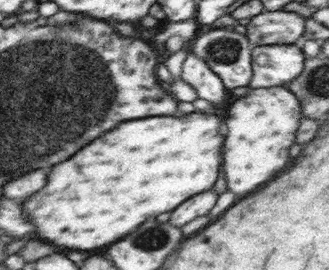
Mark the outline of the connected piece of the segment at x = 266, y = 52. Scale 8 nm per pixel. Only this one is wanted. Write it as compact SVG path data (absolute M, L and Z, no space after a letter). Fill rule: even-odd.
M265 45L253 49L253 89L285 85L303 71L303 55L293 45Z

